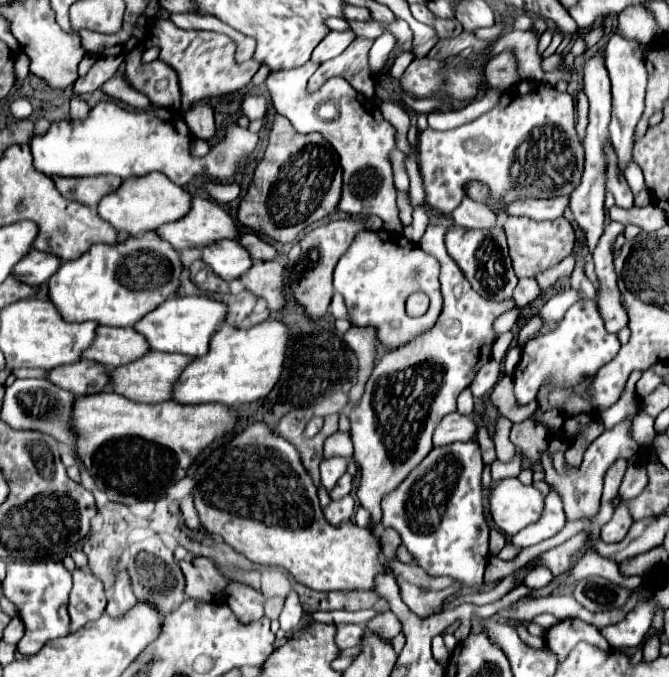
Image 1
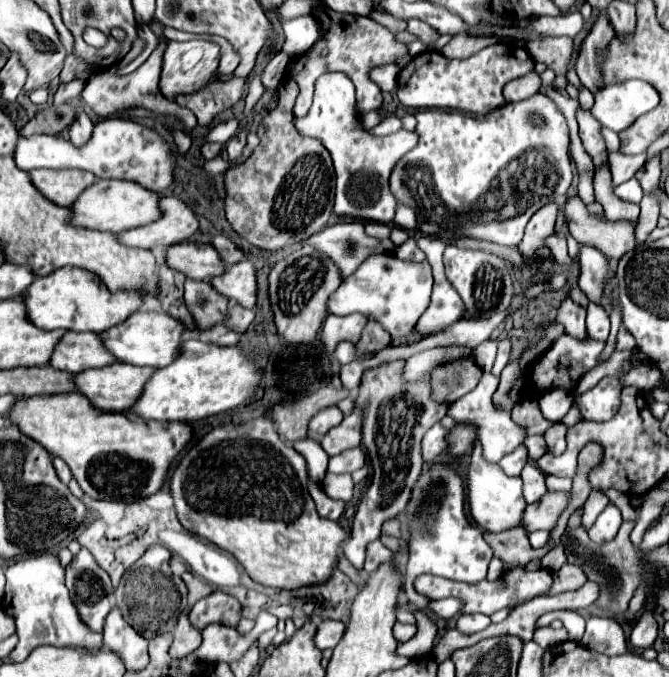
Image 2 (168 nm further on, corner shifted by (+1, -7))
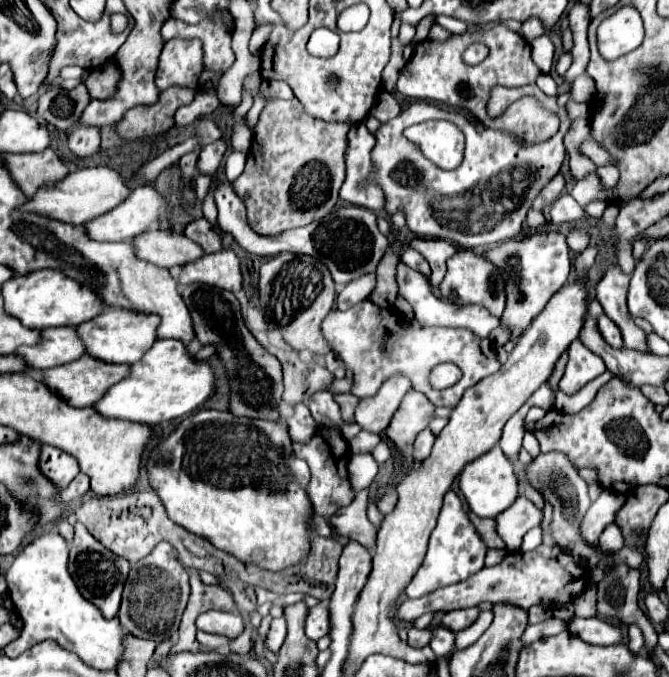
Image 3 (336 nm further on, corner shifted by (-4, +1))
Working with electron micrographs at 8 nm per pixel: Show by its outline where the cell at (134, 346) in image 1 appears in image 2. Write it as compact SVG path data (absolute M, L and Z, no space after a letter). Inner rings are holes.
M69 331L65 335L65 341L57 345L51 367L69 373L81 373L85 369L105 367L113 363L117 363L117 357L105 349L105 343L97 333Z

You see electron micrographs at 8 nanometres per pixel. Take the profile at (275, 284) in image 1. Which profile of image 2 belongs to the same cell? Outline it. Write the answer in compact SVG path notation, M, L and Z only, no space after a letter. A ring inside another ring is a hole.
M251 261L231 265L229 273L215 277L211 285L215 285L215 289L221 295L235 299L239 305L247 309L255 309L257 305L257 271Z

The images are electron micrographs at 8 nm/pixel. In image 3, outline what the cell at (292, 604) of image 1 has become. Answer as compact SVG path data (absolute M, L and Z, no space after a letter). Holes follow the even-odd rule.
M278 617L278 619L272 619L270 623L270 631L264 639L264 647L272 653L278 653L282 641L286 639L286 619L284 617Z

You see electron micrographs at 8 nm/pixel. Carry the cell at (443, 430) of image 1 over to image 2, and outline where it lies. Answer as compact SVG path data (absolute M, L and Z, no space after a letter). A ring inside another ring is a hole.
M441 423L433 425L425 437L423 437L423 459L425 463L433 463L437 457L441 457L447 449L447 435L449 435L449 429L445 429Z

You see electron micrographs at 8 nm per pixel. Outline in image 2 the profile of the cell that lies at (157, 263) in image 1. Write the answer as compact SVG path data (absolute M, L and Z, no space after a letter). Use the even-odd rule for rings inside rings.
M61 267L45 277L37 277L27 289L25 307L29 307L29 319L41 329L69 329L69 331L93 331L103 333L115 325L121 325L131 313L139 311L145 293L117 291L109 293L105 283L91 271L79 267Z

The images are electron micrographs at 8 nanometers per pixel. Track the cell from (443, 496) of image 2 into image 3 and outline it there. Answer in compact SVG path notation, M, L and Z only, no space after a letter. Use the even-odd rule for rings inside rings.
M448 491L446 497L444 497L440 517L438 517L438 525L430 535L426 557L424 557L422 565L418 567L416 575L412 577L412 581L408 583L408 587L404 589L404 593L410 599L418 599L418 597L424 597L424 595L432 593L438 587L446 587L446 585L460 583L460 581L468 579L470 575L474 575L478 569L484 567L486 551L488 549L482 543L482 539L478 537L474 525L470 523L468 513L464 513L460 497L452 491Z

